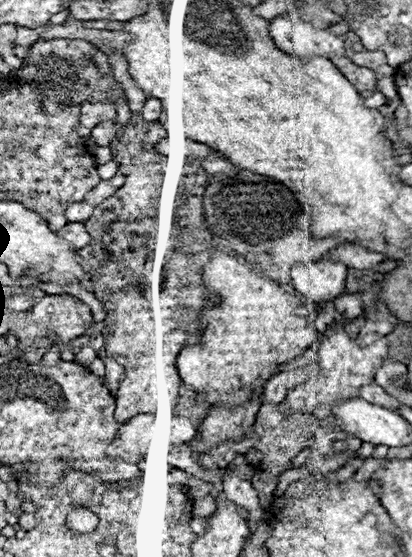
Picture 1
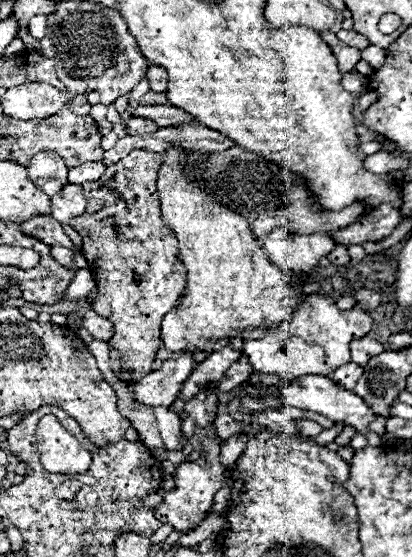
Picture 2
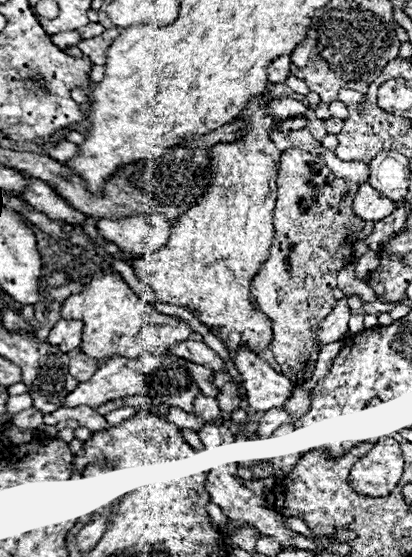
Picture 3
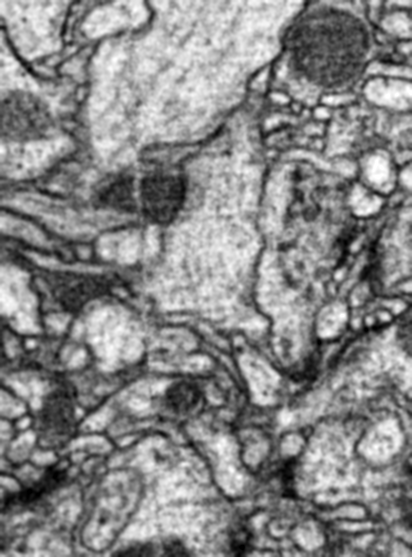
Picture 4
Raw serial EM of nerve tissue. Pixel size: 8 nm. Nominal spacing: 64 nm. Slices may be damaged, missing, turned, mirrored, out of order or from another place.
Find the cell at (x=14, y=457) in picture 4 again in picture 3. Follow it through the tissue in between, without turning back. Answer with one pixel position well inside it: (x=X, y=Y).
(x=23, y=402)

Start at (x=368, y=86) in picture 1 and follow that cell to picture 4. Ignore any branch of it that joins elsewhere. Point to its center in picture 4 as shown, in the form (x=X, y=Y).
(x=76, y=67)

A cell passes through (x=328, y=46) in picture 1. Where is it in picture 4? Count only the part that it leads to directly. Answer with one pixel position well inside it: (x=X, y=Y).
(x=130, y=11)

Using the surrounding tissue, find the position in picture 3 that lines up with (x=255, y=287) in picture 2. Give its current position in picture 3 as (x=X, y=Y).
(x=177, y=280)

